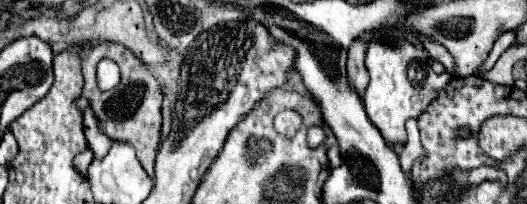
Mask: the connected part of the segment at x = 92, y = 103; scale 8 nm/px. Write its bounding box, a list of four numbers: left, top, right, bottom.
[81,43,161,177]

